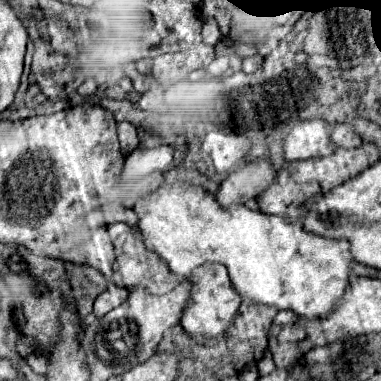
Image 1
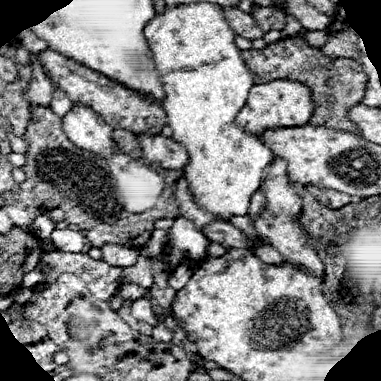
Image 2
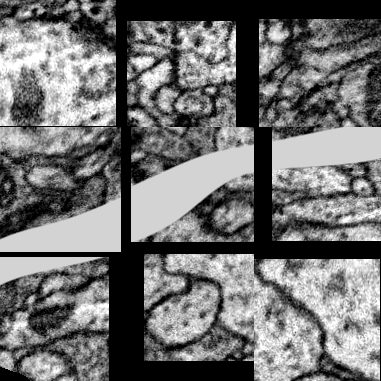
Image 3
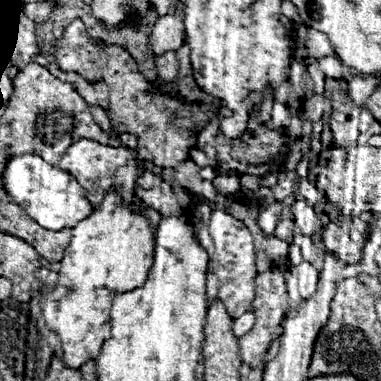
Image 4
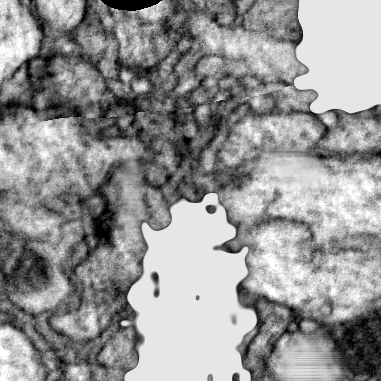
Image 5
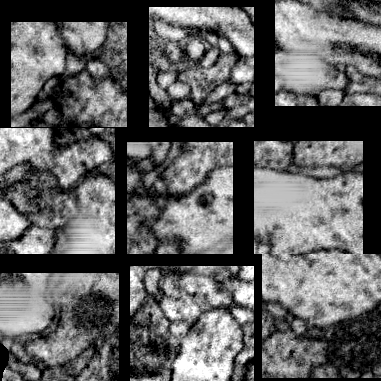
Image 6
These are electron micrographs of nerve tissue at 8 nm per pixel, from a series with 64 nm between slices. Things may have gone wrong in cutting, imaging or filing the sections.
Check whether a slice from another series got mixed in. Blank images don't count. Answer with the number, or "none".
none

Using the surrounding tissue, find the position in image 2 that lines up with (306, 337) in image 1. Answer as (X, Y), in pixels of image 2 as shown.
(247, 13)

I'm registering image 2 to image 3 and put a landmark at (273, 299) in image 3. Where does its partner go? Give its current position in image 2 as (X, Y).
(169, 78)

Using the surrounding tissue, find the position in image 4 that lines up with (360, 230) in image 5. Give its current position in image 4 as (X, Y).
(130, 339)

